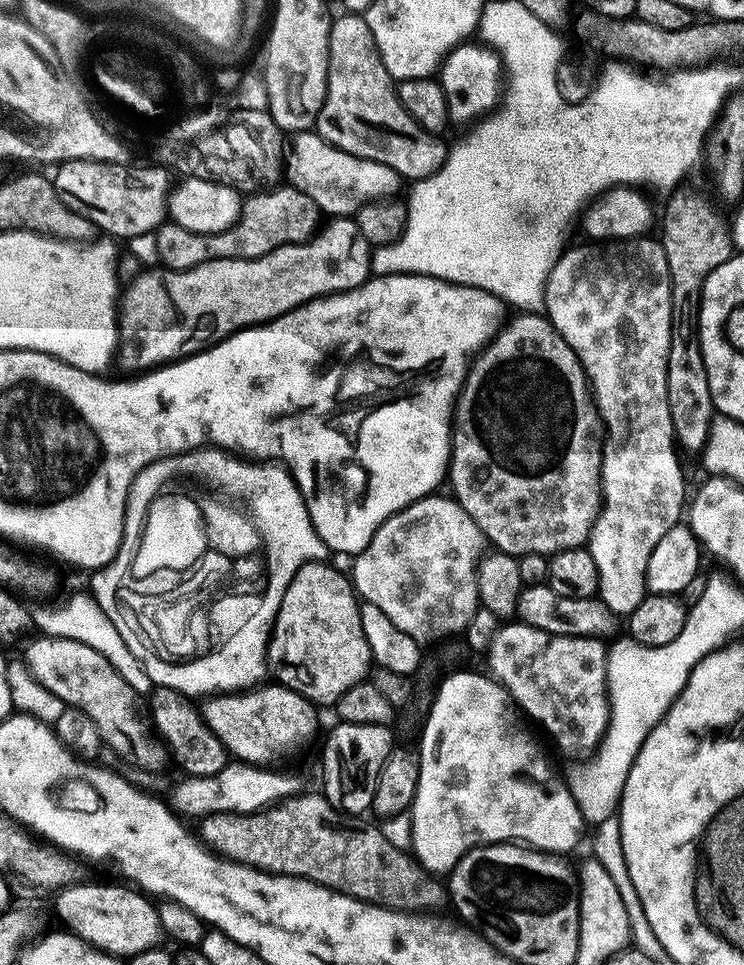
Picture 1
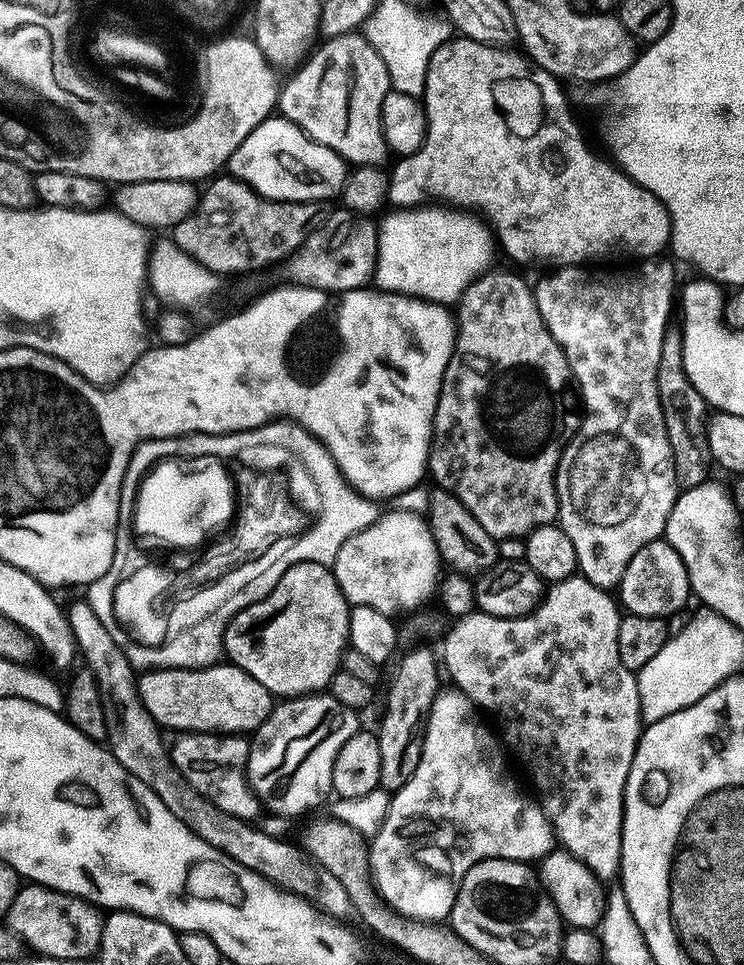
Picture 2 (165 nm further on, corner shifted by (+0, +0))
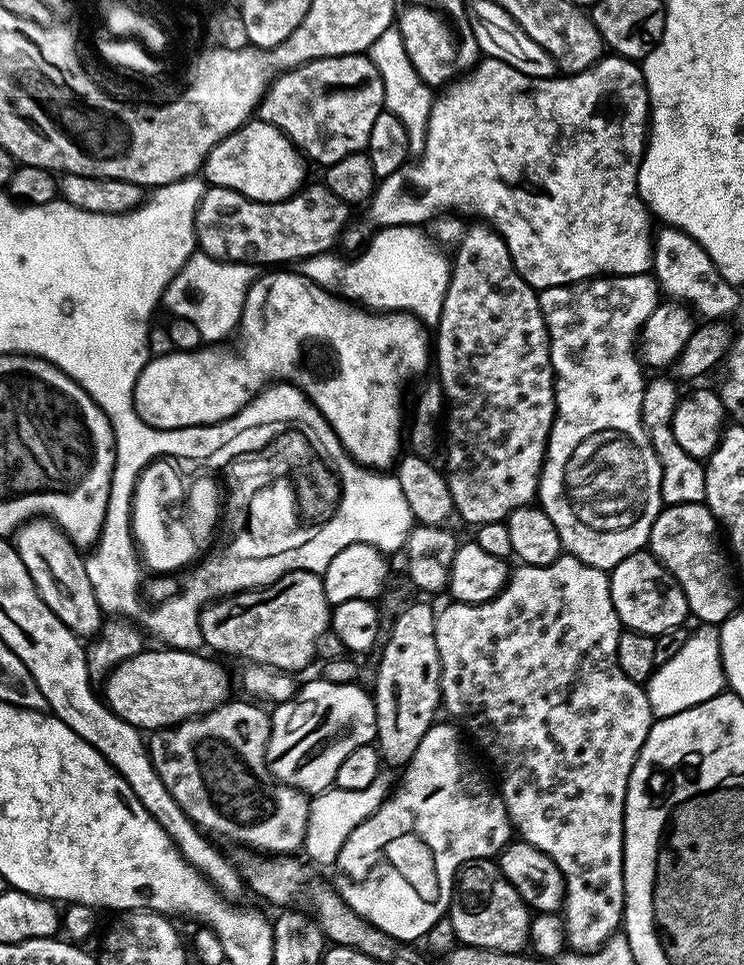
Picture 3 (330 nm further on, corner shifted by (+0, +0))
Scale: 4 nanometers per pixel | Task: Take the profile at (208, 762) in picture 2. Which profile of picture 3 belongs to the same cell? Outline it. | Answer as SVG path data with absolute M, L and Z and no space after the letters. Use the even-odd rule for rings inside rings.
M229 699L192 720L155 729L146 740L152 769L158 778L162 778L174 802L178 802L178 806L182 806L197 828L209 837L221 836L224 840L233 840L248 848L265 848L268 854L299 853L306 834L309 797L297 788L279 782L273 783L273 788L268 788L270 773L266 750L270 738L270 716L267 711L260 709L263 707L259 703L239 699Z

